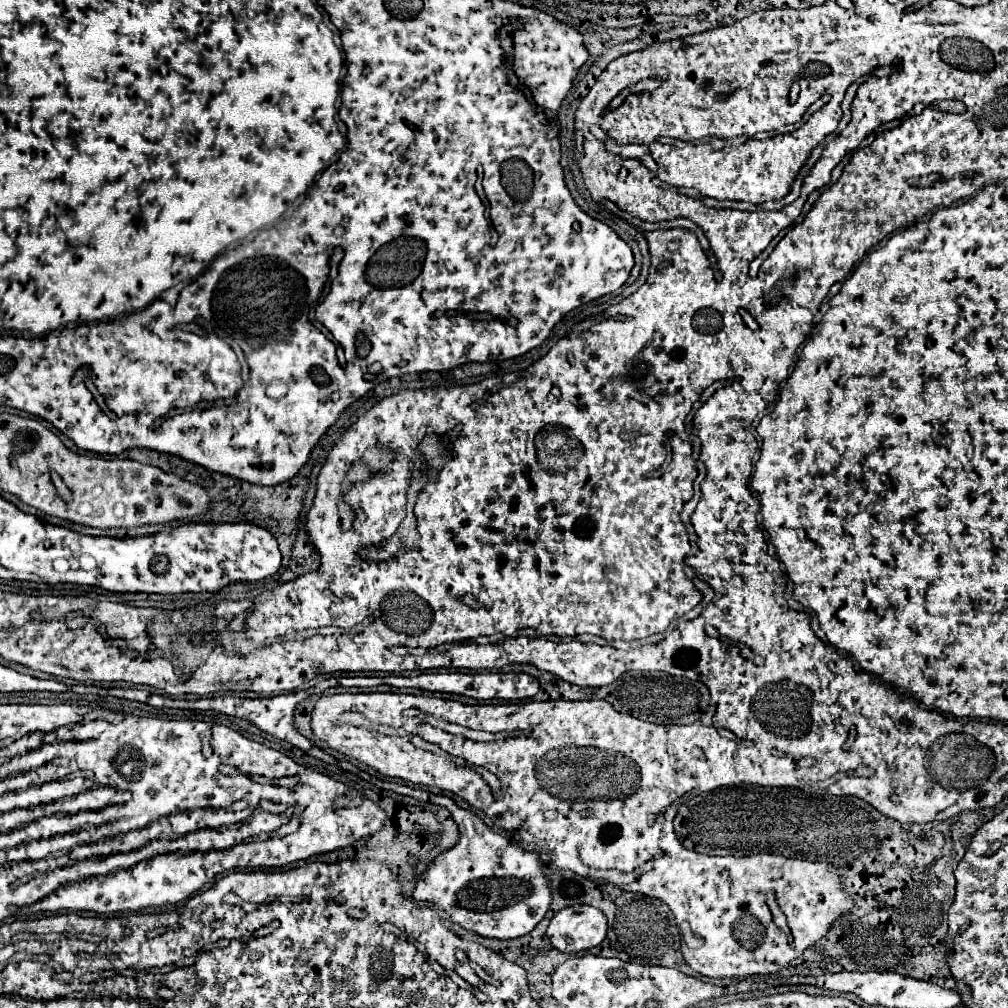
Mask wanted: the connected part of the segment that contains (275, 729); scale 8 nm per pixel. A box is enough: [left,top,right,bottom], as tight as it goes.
[196,690,330,763]

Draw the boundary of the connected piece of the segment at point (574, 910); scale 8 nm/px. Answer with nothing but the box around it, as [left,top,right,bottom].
[546,905,606,953]

